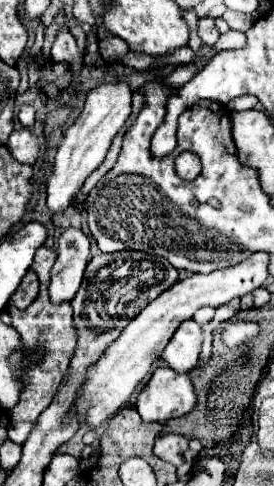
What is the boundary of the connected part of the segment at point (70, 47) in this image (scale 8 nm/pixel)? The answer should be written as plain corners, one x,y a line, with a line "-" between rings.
59,26
57,38
51,48
51,58
53,62
69,62
73,70
79,70
83,66
83,54
79,52
75,38
67,26

